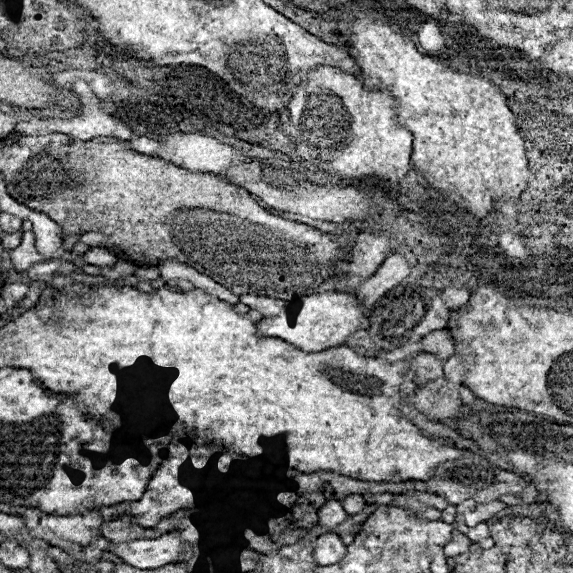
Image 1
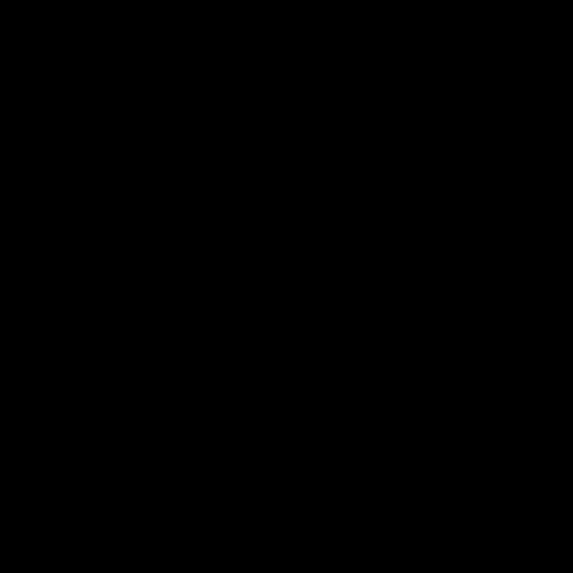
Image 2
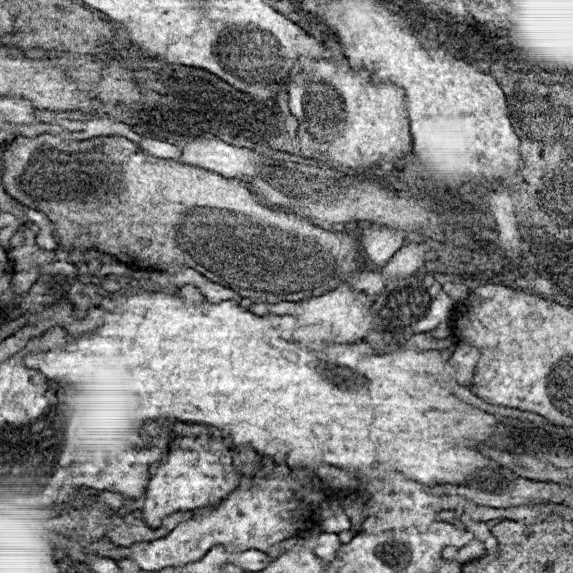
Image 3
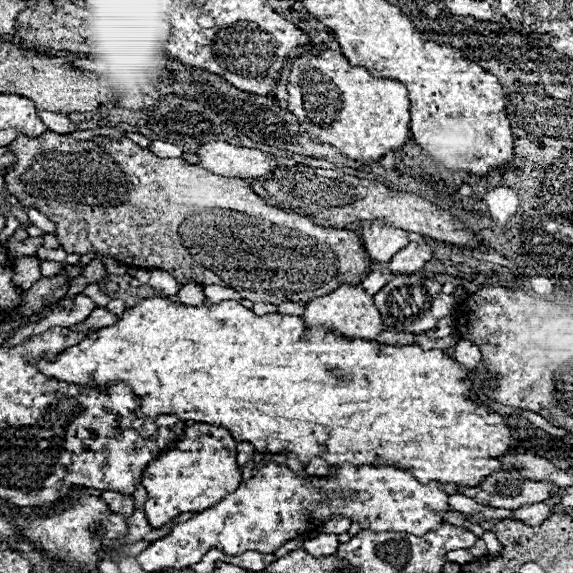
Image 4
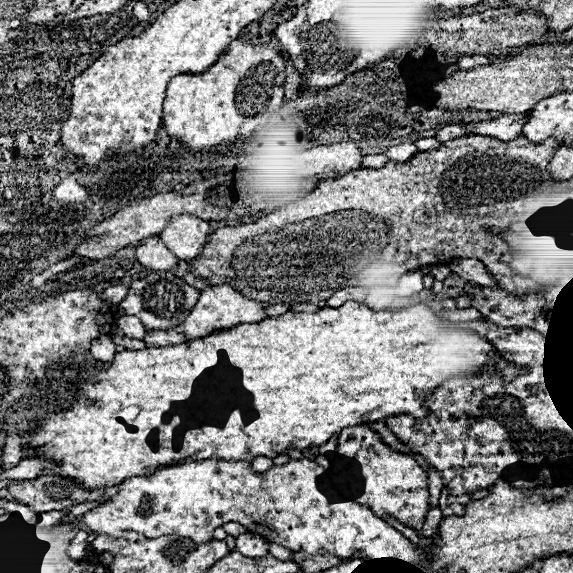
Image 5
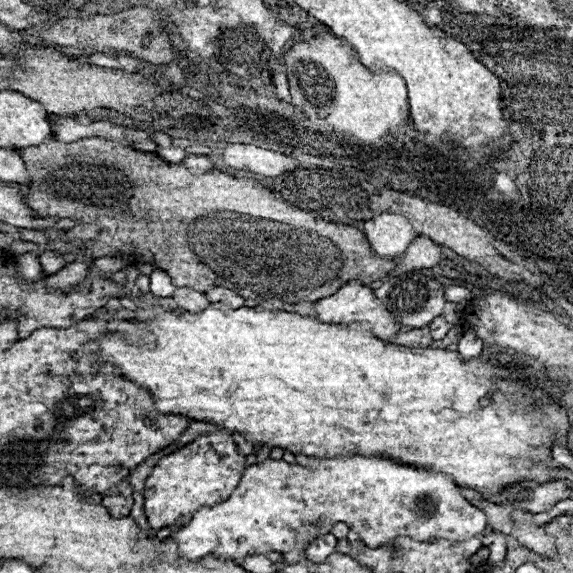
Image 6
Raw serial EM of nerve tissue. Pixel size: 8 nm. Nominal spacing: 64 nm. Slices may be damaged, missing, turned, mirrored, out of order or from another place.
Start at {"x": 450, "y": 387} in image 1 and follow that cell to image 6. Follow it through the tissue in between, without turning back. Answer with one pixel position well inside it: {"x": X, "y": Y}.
{"x": 470, "y": 345}

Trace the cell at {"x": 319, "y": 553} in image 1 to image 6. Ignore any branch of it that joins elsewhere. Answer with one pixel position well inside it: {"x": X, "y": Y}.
{"x": 320, "y": 551}

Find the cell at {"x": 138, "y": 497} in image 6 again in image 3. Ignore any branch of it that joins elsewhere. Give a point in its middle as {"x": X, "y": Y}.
{"x": 133, "y": 531}

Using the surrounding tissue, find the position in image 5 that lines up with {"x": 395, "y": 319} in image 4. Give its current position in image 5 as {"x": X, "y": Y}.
{"x": 177, "y": 319}

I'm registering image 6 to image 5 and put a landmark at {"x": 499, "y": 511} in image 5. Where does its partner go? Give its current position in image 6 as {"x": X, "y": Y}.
{"x": 73, "y": 511}

